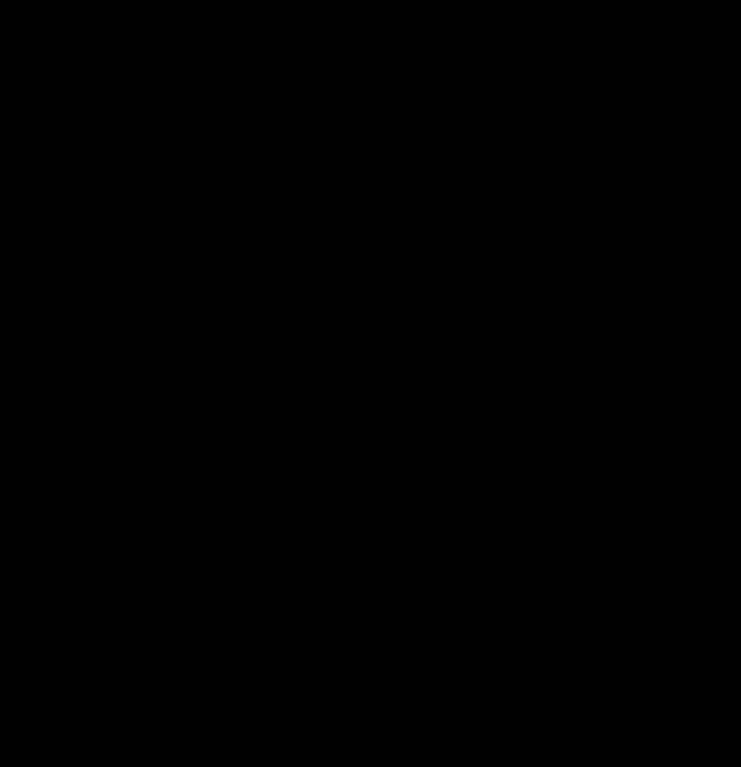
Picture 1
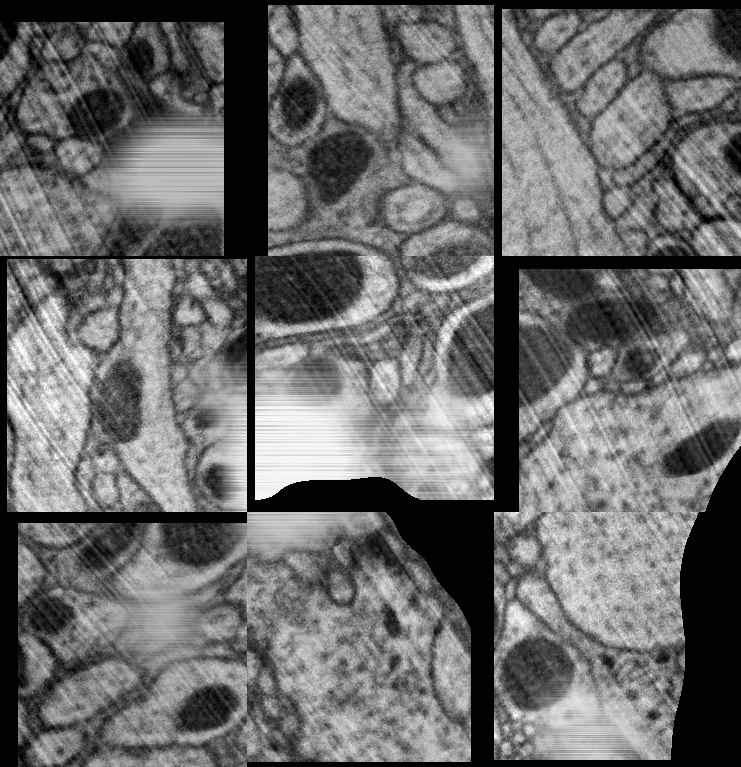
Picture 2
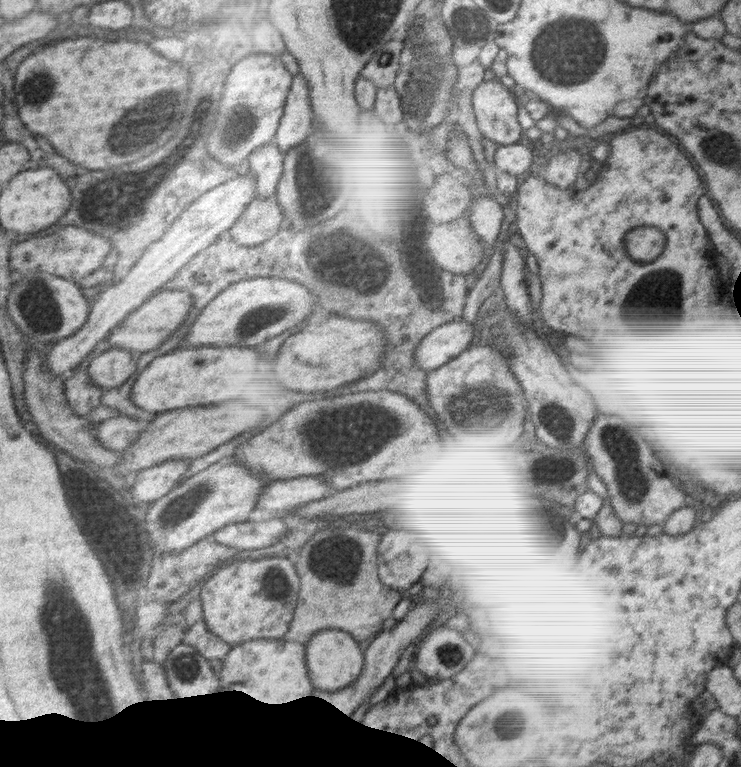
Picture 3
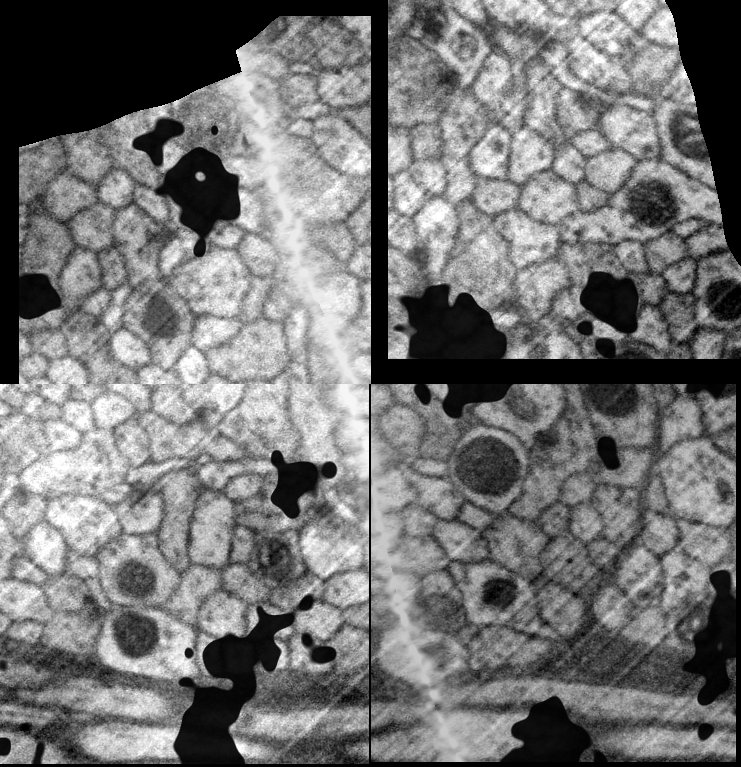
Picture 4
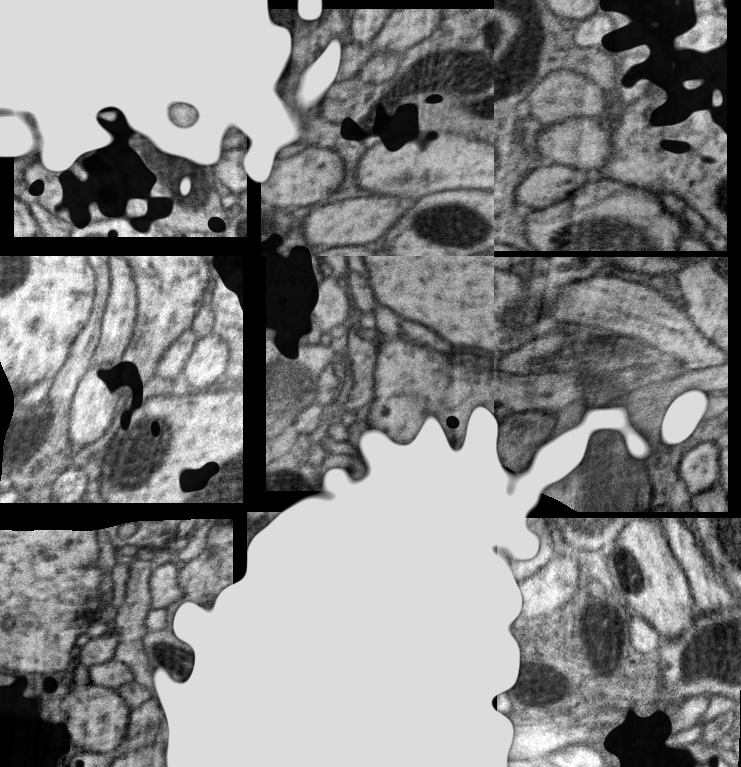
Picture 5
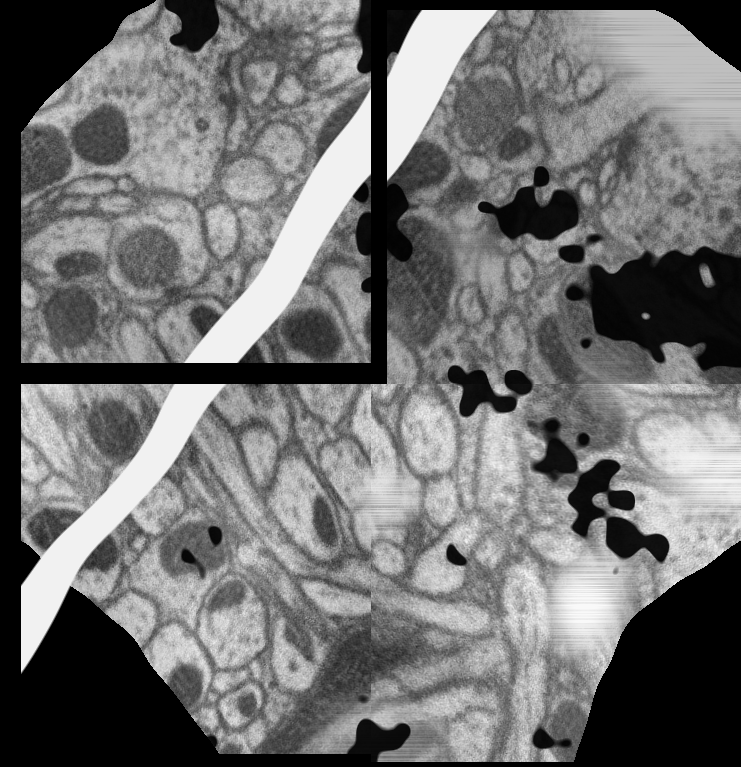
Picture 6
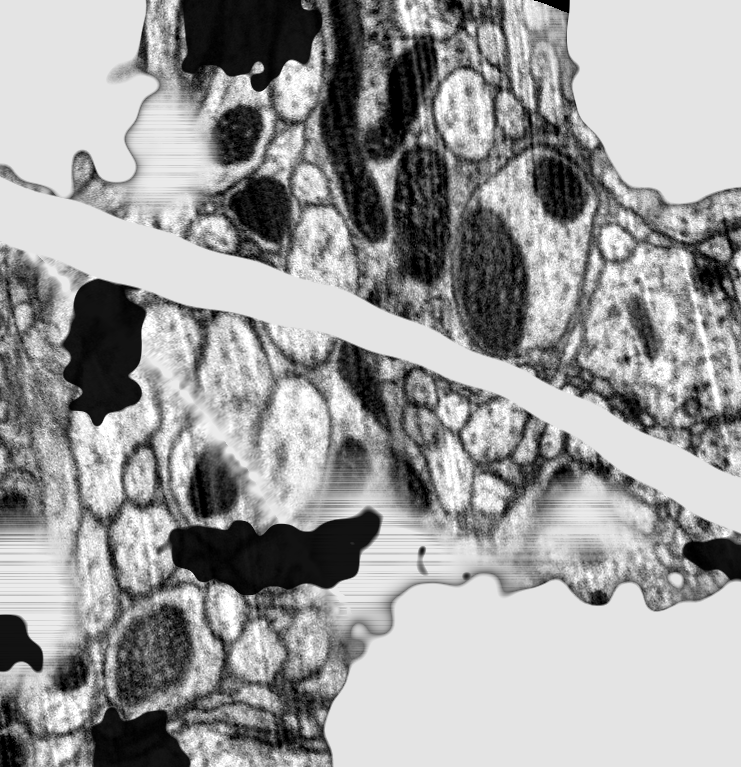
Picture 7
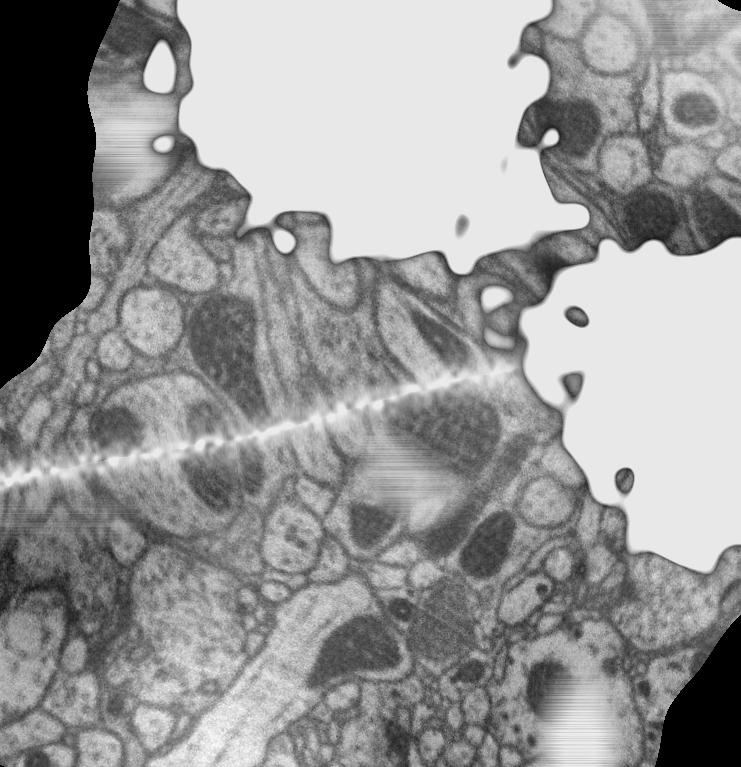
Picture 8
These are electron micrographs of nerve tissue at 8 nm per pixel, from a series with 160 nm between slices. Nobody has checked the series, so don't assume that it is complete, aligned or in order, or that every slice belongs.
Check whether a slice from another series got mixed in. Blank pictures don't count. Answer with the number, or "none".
4

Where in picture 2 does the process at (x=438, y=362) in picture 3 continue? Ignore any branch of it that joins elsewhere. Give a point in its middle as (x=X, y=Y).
(x=411, y=209)

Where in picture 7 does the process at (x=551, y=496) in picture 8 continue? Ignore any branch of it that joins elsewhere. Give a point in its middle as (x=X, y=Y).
(x=306, y=642)

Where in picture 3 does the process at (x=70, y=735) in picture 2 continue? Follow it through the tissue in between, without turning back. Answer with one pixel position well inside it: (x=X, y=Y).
(x=112, y=369)

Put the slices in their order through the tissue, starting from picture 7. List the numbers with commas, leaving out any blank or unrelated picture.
7, 5, 6, 8, 3, 2

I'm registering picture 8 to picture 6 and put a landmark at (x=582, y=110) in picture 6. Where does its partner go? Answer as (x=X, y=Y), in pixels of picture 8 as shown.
(x=330, y=662)

